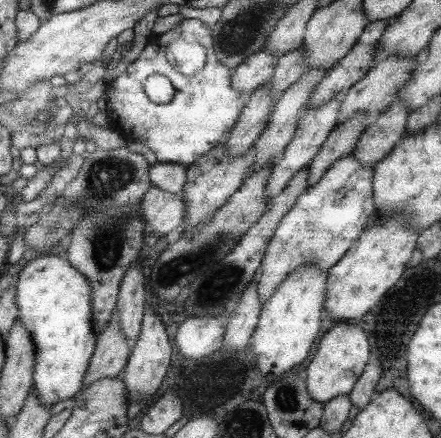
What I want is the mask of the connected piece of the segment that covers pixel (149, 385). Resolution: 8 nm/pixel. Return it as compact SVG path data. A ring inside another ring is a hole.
M149 301L149 305L145 308L145 318L141 324L141 334L132 347L129 364L120 374L120 378L124 378L126 386L129 387L130 402L148 400L148 398L152 398L152 394L156 394L156 390L162 384L166 370L170 366L170 358L172 358L172 348L170 348L170 340L166 336L166 328L162 324L160 315L154 311L153 302Z

